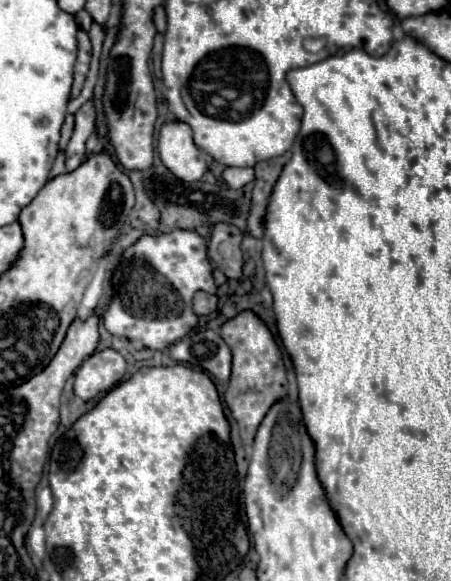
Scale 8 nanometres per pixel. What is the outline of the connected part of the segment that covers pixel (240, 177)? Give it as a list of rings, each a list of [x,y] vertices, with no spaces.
[[[226,167],[222,173],[222,179],[232,187],[232,189],[240,189],[246,183],[250,183],[254,179],[254,169],[252,167]]]

